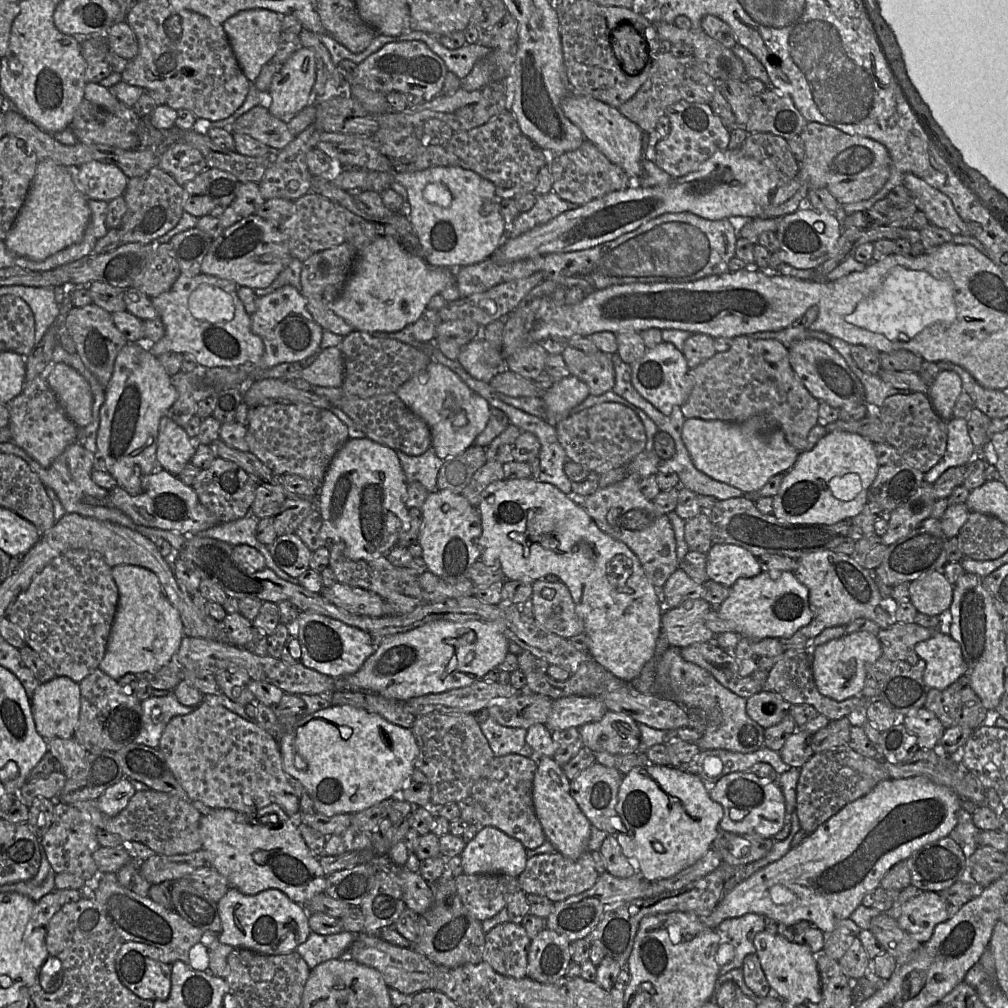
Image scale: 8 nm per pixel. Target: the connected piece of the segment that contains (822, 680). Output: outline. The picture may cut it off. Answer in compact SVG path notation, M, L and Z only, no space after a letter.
M866 631L846 634L817 646L812 652L811 659L813 678L818 691L836 701L861 695L865 680L869 676L869 667L880 656L880 641Z

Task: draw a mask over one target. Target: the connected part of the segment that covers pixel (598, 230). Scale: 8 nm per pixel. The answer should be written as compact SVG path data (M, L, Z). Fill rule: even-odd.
M727 149L715 153L702 163L697 170L676 178L667 185L643 187L637 183L631 184L626 189L608 193L601 198L566 211L544 225L518 237L508 239L497 249L497 259L503 262L515 262L546 254L590 249L631 232L665 213L689 212L707 220L728 219L730 222L759 218L769 206L779 187L780 179L774 169L761 161L745 156L741 153L741 149Z

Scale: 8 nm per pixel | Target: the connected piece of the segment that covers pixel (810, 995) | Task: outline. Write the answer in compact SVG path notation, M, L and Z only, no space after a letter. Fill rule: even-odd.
M766 930L754 938L756 954L772 991L784 1002L794 1005L819 1003L822 1000L821 981L815 953L804 945L788 941L781 935Z

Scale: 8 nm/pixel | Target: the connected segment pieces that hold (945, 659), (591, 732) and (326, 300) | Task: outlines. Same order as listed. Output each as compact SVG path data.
M941 630L917 643L915 652L924 662L923 679L929 689L944 690L966 675L967 666L960 645Z
M607 711L597 722L578 728L584 747L594 753L608 752L612 755L637 753L640 744L638 723L630 716Z
M346 241L333 248L317 252L302 262L301 293L306 299L308 311L324 330L344 337L351 333L354 328L346 320L338 316L331 309L331 305L342 292L356 258L357 251Z

